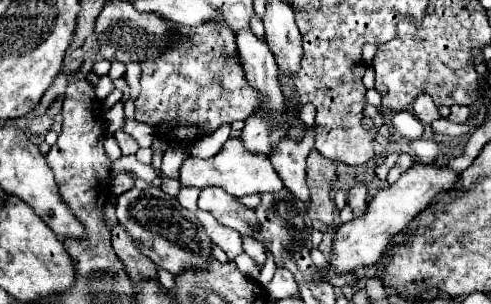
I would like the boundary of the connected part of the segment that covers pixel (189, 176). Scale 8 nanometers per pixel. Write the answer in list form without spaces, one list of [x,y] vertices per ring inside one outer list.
[[[229,139],[223,145],[223,149],[211,159],[199,159],[193,155],[187,157],[179,169],[179,183],[187,185],[187,187],[197,187],[197,189],[215,185],[215,187],[221,187],[235,197],[243,197],[249,193],[265,193],[265,191],[277,193],[283,189],[283,183],[279,181],[279,175],[271,167],[269,157],[249,153],[243,147],[241,139]]]

